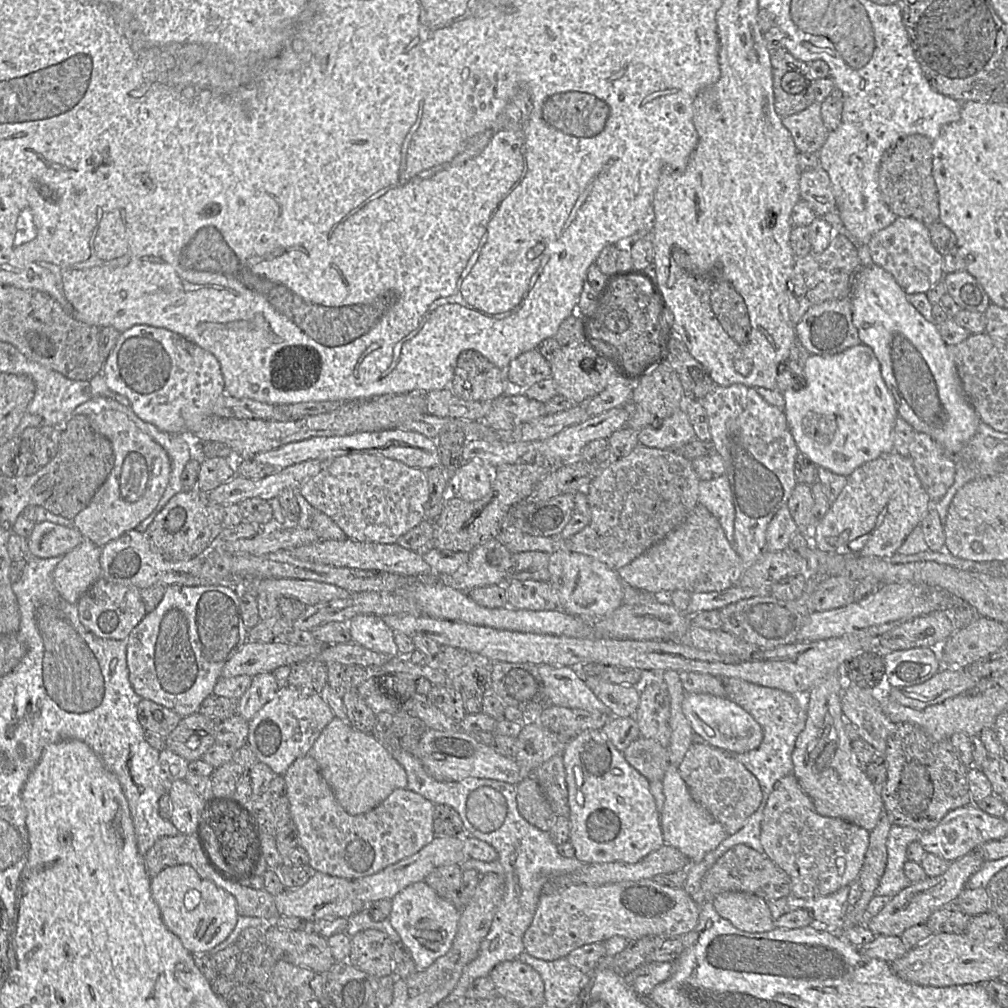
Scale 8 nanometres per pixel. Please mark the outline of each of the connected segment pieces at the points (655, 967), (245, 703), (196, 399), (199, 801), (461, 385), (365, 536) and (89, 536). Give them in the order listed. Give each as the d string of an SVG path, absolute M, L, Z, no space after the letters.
M673 962L645 963L626 975L627 982L637 995L649 996L658 984L668 980L674 970Z
M272 672L260 673L253 676L250 687L238 701L238 714L250 721L274 697L278 689L275 676Z
M134 325L120 333L117 342L104 361L102 372L110 390L125 396L134 413L143 421L170 434L192 434L202 421L214 415L216 400L225 393L221 367L216 357L184 337L148 325Z
M182 779L171 782L169 792L172 802L171 822L182 834L197 834L203 827L200 819L207 800Z
M474 350L459 354L448 388L465 401L495 400L511 389L506 370L498 368Z
M350 454L325 463L322 471L303 484L299 493L316 511L330 517L348 539L393 544L424 520L424 505L430 499L427 473L402 462L375 454Z
M104 410L87 417L90 427L110 441L114 464L107 479L73 521L85 540L102 547L135 529L153 512L168 485L171 462L166 451L124 413Z

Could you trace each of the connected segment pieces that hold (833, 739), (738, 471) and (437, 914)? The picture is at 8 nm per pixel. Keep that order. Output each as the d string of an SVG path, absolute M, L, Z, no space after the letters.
M836 672L815 684L806 694L807 719L792 752L793 775L811 798L818 814L842 818L870 832L884 813L884 803L880 789L856 761L852 741L844 729L841 706L844 684L842 672Z
M742 384L716 386L699 401L706 411L711 440L724 461L731 488L735 509L733 548L747 566L765 552L768 524L778 509L786 505L797 484L794 465L799 449L790 433L785 413L767 403L754 388Z
M424 881L400 891L391 903L390 923L410 951L417 970L427 969L450 950L457 933L461 909L440 897Z

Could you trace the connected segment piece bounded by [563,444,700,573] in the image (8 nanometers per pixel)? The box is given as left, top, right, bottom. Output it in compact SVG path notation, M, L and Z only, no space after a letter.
M639 444L627 456L612 459L587 486L585 494L590 507L590 522L579 533L563 541L563 549L594 557L618 573L683 522L698 503L699 482L691 460L674 450Z

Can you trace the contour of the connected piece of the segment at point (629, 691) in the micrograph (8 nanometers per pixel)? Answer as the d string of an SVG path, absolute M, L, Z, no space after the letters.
M598 676L585 677L587 686L614 717L634 717L640 702L640 687L620 685Z

